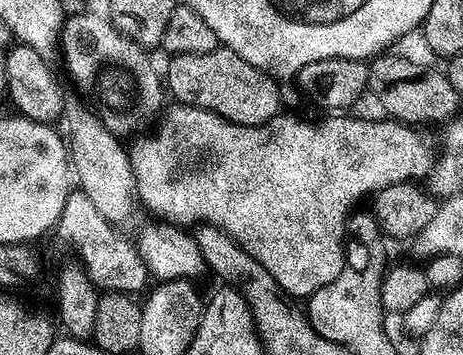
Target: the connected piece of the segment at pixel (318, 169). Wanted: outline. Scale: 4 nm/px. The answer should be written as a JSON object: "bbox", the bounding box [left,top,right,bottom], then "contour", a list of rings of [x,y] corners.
{"bbox":[128,105,433,297],"contour":[[[173,105],[173,108],[169,112],[167,111],[160,116],[160,119],[162,119],[161,124],[157,127],[157,135],[141,135],[134,141],[133,147],[131,143],[128,148],[129,164],[133,167],[133,178],[139,184],[140,206],[142,203],[153,214],[150,216],[171,223],[175,227],[193,229],[198,225],[208,225],[217,227],[220,231],[225,231],[243,250],[251,253],[251,257],[255,257],[255,261],[259,261],[259,265],[263,265],[263,269],[267,269],[267,273],[271,273],[271,277],[275,277],[277,284],[290,297],[313,295],[323,285],[327,285],[331,281],[335,281],[335,277],[339,277],[339,273],[345,264],[345,245],[347,242],[345,225],[349,221],[351,212],[358,206],[356,203],[364,195],[366,197],[372,196],[374,193],[383,190],[387,185],[422,180],[425,176],[428,176],[433,163],[432,153],[430,155],[424,141],[413,132],[416,130],[412,126],[392,117],[352,119],[352,114],[337,113],[332,117],[325,117],[329,119],[321,119],[318,123],[312,123],[309,119],[296,119],[293,115],[278,113],[274,119],[268,119],[265,123],[243,125],[233,123],[222,117],[222,115],[216,115],[214,111],[199,109],[198,107]]]}

